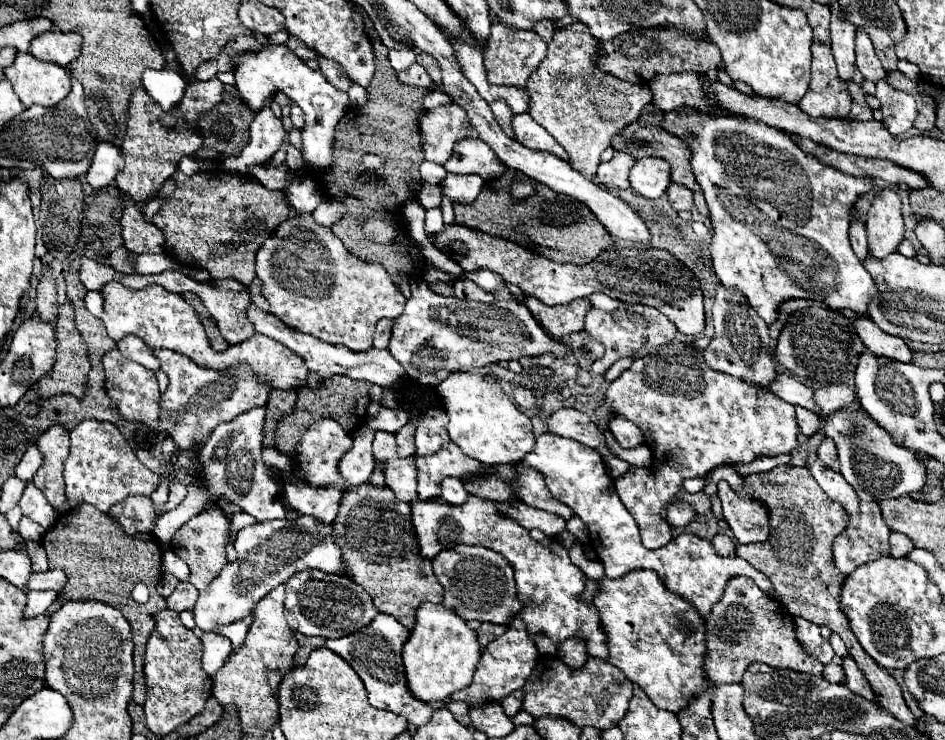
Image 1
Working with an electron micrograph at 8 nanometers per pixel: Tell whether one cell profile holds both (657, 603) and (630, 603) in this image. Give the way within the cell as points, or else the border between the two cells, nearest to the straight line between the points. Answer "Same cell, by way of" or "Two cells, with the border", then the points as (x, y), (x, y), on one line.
Same cell, by way of (645, 600)

